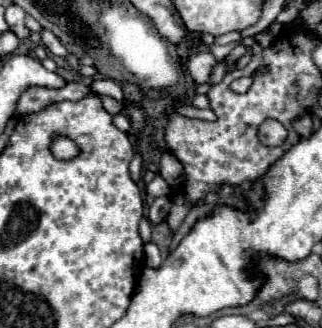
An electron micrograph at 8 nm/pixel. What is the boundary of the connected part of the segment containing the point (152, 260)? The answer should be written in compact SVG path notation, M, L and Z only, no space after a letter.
M147 242L145 244L145 262L147 262L147 266L153 266L153 268L157 268L157 266L163 264L161 252L159 252L159 248L157 248L155 242Z

